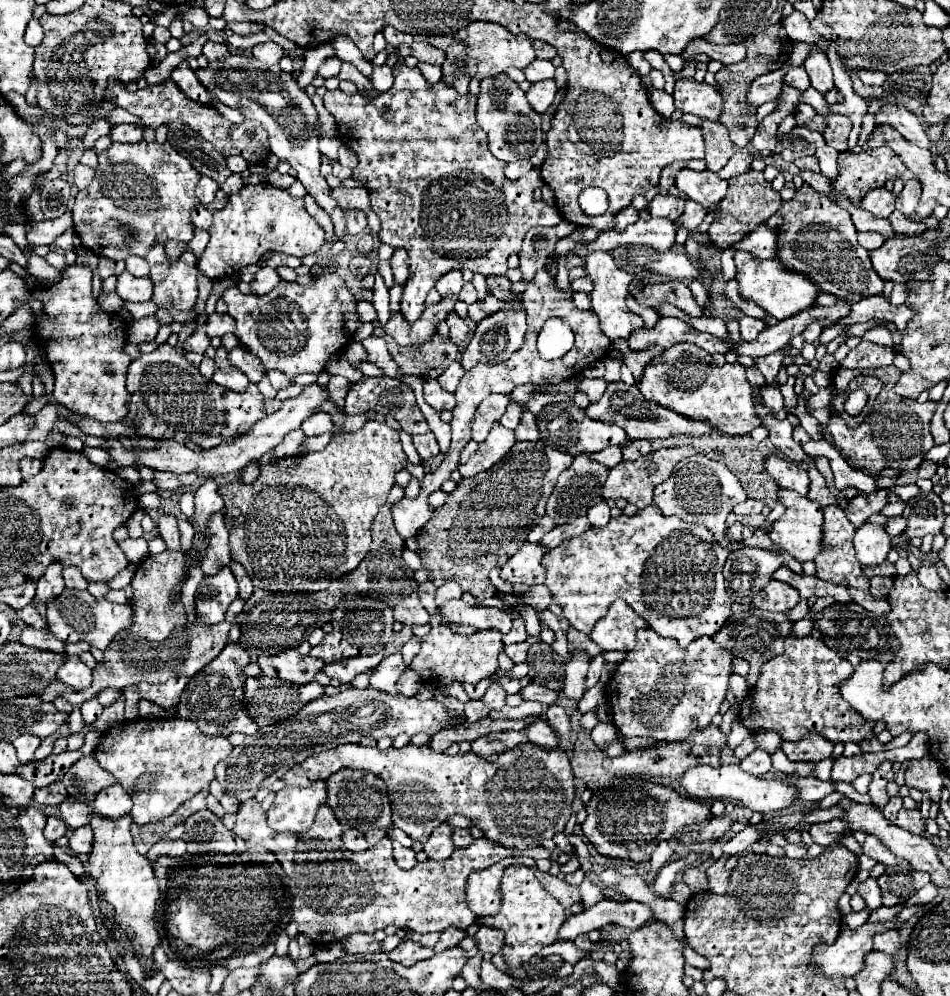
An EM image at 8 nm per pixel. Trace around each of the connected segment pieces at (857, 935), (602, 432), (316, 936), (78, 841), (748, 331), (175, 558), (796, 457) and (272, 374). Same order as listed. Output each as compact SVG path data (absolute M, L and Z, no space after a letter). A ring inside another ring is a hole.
M865 922L857 930L843 930L835 944L817 946L813 950L813 968L821 970L827 978L855 976L865 966L865 956L873 950L873 936L883 930L899 930L903 922Z
M561 402L561 404L547 406L539 414L537 426L541 432L541 440L547 446L553 446L557 450L567 450L573 456L581 454L581 452L587 452L587 454L599 452L599 450L605 450L607 446L629 446L631 444L631 440L627 438L627 434L619 426L587 418L585 412L581 408L577 408L573 402Z
M257 800L241 802L235 816L237 822L233 826L233 836L245 840L249 848L261 846L277 856L277 862L283 866L289 878L293 894L293 920L297 922L299 932L311 936L317 946L341 942L357 932L375 934L387 926L405 928L417 934L443 932L451 926L465 930L475 922L475 914L469 910L465 900L465 884L469 874L475 870L485 870L487 866L493 866L495 862L515 854L497 842L479 838L467 848L455 848L451 858L445 862L429 860L419 862L413 870L401 870L393 858L393 840L387 836L377 846L360 852L360 858L355 854L303 854L309 850L327 852L331 848L331 840L341 836L341 824L329 806L321 806L317 812L317 822L309 832L295 836L295 850L289 854L287 838L267 826L265 812ZM309 840L319 840L319 844L309 844Z
M81 826L75 830L75 834L69 838L71 850L79 856L79 854L89 854L91 846L93 846L93 830L89 826Z
M743 316L739 320L739 326L741 326L741 336L745 342L751 342L755 340L755 336L765 328L765 322L757 320L757 318L749 318L749 316Z
M165 550L157 556L147 556L139 566L131 580L133 598L129 600L133 608L133 630L121 632L111 646L105 650L105 660L97 664L93 670L93 688L105 690L109 686L125 688L139 682L163 684L169 678L187 676L191 678L211 660L215 660L223 646L227 646L227 636L231 624L239 622L239 614L243 612L243 604L239 598L231 604L227 612L227 620L221 624L187 624L183 604L175 596L175 586L179 586L183 578L187 556L183 552Z
M755 406L755 414L757 414L757 418L761 418L761 426L765 426L769 430L769 440L775 444L775 448L779 448L789 460L807 464L807 454L801 450L801 444L793 440L793 436L791 436L793 426L787 418L777 420L777 418L773 418L771 410L759 408L759 406Z
M268 370L266 375L276 390L285 389L294 384L293 378L287 377L278 370Z

